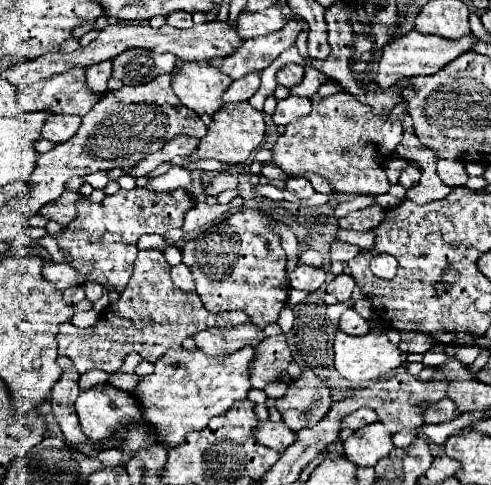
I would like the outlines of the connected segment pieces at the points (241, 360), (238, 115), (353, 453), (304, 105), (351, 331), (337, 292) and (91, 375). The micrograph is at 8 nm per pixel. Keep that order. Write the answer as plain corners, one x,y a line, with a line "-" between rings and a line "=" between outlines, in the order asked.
242,347
230,355
210,357
200,349
172,349
154,365
154,373
142,377
134,395
144,407
144,419
154,427
154,433
164,445
180,445
186,435
204,429
216,415
228,411
236,401
246,399
252,389
250,363
256,359
254,347
=
248,101
228,103
224,111
218,111
212,117
212,125
204,139
200,139
200,151
192,155
192,159
216,159
222,163
244,163
252,151
256,151
264,141
264,113
254,109
=
378,421
356,429
354,435
344,441
344,455
358,467
372,467
382,455
388,455
392,447
392,435
386,431
384,423
=
288,95
286,99
278,101
278,107
276,107
276,113
274,113
272,121
276,125
288,125
292,121
298,121
298,119
306,117
310,113
310,109
312,109
310,99
=
348,307
342,317
340,317
340,331
348,333
348,335
364,335
370,331
370,325
366,319
362,319
352,307
=
340,273
340,275
336,275
332,281
326,283
326,293
334,295
334,297
342,303
342,301
348,301
348,299
352,297
354,287
356,287
356,283
354,283
352,275
=
92,369
92,371
84,373
84,375
80,375
80,391
92,389
92,387
96,387
96,385
100,385
100,383
108,383
108,377
110,377
110,375
108,375
106,371

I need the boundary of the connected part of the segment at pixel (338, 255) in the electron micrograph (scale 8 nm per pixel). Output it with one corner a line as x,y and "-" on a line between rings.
336,239
330,243
330,261
350,261
358,251
360,251
360,247
342,243

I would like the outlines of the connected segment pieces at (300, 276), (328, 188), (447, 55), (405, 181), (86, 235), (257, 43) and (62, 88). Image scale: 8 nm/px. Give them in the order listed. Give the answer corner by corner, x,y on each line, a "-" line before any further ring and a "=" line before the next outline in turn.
298,265
296,271
290,275
290,287
306,293
320,289
324,281
326,281
326,271
322,267
312,267
312,265
=
300,173
297,177
306,177
311,183
314,189
319,193
329,194
333,191
332,186
320,175
314,173
=
410,31
404,35
404,39
396,39
392,43
386,43
382,49
382,57
378,63
378,73
376,73
376,83
382,89
388,89
392,83
396,83
402,77
412,77
412,75
434,75
438,69
442,69
446,63
462,55
464,51
470,51
474,43
474,37
468,35
464,39
440,39
438,35
424,35
418,31
=
408,163
406,167
404,167
404,171
402,171
402,175
400,175
400,185
402,187
406,187
406,189
410,189
410,187
414,187
414,185
418,185
418,181
420,181
420,169
414,165
414,163
=
134,187
130,191
120,189
114,195
106,195
106,199
102,203
92,203
88,197
80,195
80,199
76,203
78,215
62,229
62,233
54,235
54,239
56,239
58,247
62,249
66,263
70,263
84,277
84,281
96,281
108,291
122,293
126,283
132,277
132,265
136,259
136,241
144,233
164,235
174,227
182,227
184,215
188,209
192,209
192,205
194,205
194,199
188,195
186,189
172,189
172,191
150,191
146,187
=
290,21
284,29
256,39
240,43
240,47
226,57
214,57
208,63
232,79
240,79
246,71
266,69
282,51
290,49
296,43
296,37
302,33
306,21
=
72,69
18,89
18,101
24,111
56,107
58,113
86,115
98,99
86,87
84,69

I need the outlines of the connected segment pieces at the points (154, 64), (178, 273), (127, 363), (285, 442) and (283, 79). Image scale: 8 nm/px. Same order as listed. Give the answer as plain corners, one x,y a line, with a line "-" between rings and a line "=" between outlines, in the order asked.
130,47
128,51
116,55
112,63
114,63
112,77
120,79
124,85
140,85
140,83
148,83
158,75
170,73
176,67
178,59
176,55
168,55
168,53
158,55
148,49
=
184,263
172,267
170,275
172,275
172,281
174,281
174,285
176,285
178,289
182,289
182,291
194,291
194,289
196,289
196,287
194,287
192,273
190,273
190,269
188,269
=
130,353
130,355
124,359
124,363
122,363
122,367
120,367
120,373
134,373
136,367
140,365
140,361
142,361
142,357
140,357
138,353
=
258,421
258,427
254,429
254,437
260,445
284,451
288,445
296,441
296,433
290,431
282,421
272,423
272,421
=
288,63
288,65
284,65
284,67
276,73
278,85
284,85
284,87
300,85
300,83
302,83
302,77
304,77
304,67
302,67
302,65
296,65
296,63

